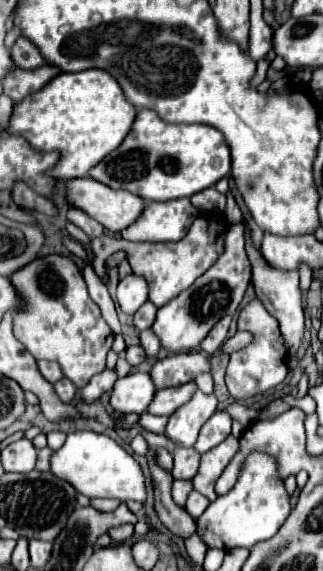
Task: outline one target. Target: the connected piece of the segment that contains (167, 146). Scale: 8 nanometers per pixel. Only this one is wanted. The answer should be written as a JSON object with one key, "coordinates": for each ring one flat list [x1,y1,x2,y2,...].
{"coordinates":[[141,109,125,141,89,173,111,189,125,189,149,201,191,197,213,187,231,171,231,151,223,133,209,125,177,125,163,121,155,111]]}

